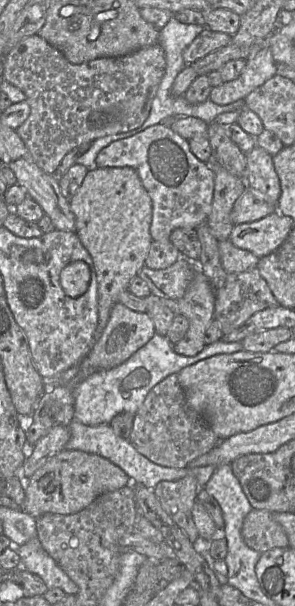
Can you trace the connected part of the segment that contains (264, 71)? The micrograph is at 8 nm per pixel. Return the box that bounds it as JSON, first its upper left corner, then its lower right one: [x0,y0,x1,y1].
[209,47,276,105]

